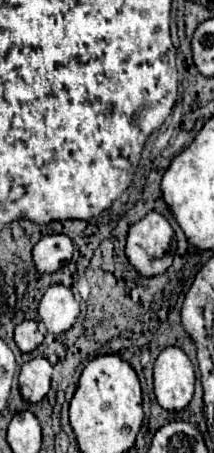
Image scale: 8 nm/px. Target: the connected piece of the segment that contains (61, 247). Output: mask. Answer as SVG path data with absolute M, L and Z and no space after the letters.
M65 234L43 236L33 248L33 264L37 272L53 274L63 268L73 256L73 242Z

